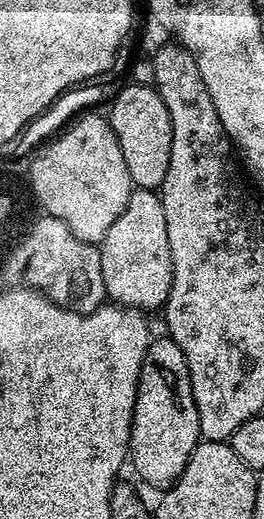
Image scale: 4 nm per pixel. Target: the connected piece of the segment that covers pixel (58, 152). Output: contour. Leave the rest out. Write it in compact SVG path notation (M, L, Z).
M96 113L81 114L75 121L69 122L55 138L45 142L31 156L26 179L27 182L32 182L32 191L47 214L61 219L70 229L70 233L74 233L74 237L87 243L99 244L106 237L110 225L118 221L122 209L126 209L134 184L130 169L126 169L126 157L122 157L122 145L118 145L118 137L111 123L103 114L92 114Z

